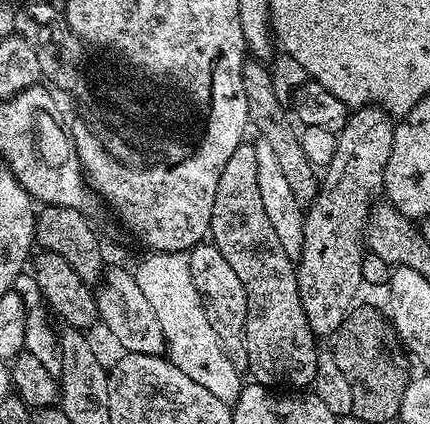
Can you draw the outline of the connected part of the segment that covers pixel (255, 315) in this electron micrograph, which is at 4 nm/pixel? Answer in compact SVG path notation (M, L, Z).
M244 142L238 146L217 183L216 197L213 201L213 214L210 243L221 250L225 262L233 266L234 273L241 278L241 283L248 296L248 318L245 319L245 346L248 347L248 364L246 371L250 379L257 384L282 386L287 390L303 390L306 386L314 385L317 374L317 358L321 351L317 346L317 337L305 318L305 310L301 306L301 294L297 286L295 270L296 261L285 254L285 246L277 239L273 225L265 214L265 205L261 203L261 193L257 190L257 150L254 143Z

